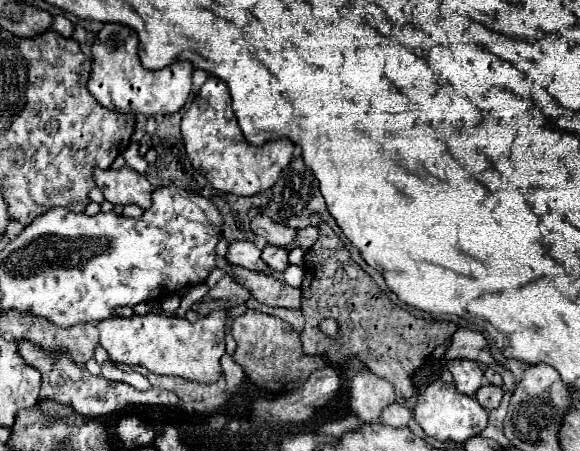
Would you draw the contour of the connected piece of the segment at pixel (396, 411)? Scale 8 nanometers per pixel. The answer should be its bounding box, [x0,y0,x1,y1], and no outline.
[380,403,411,428]

